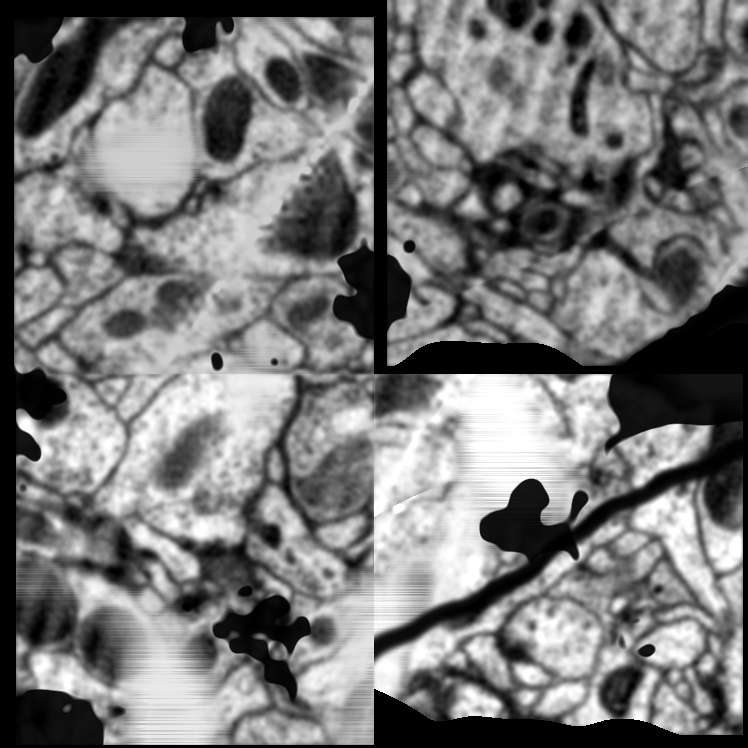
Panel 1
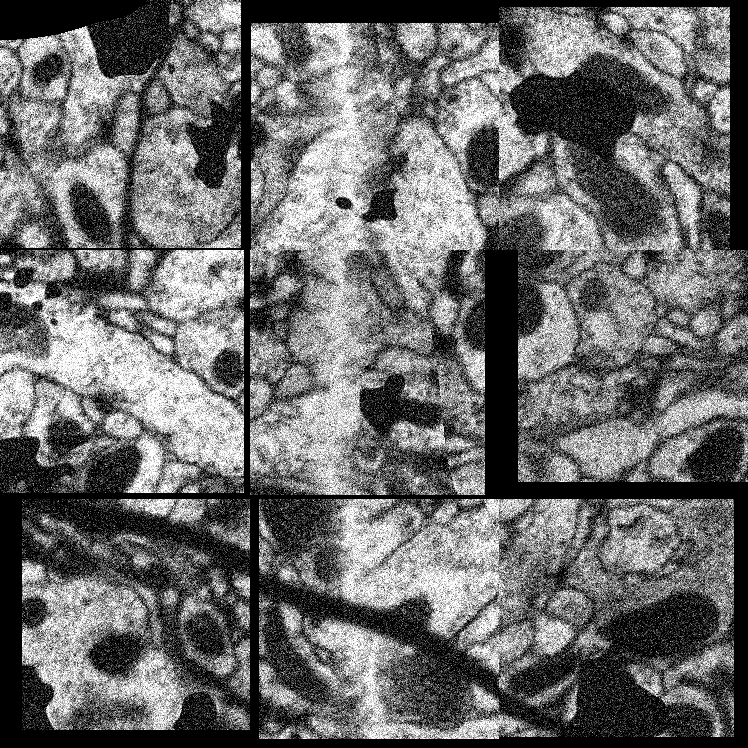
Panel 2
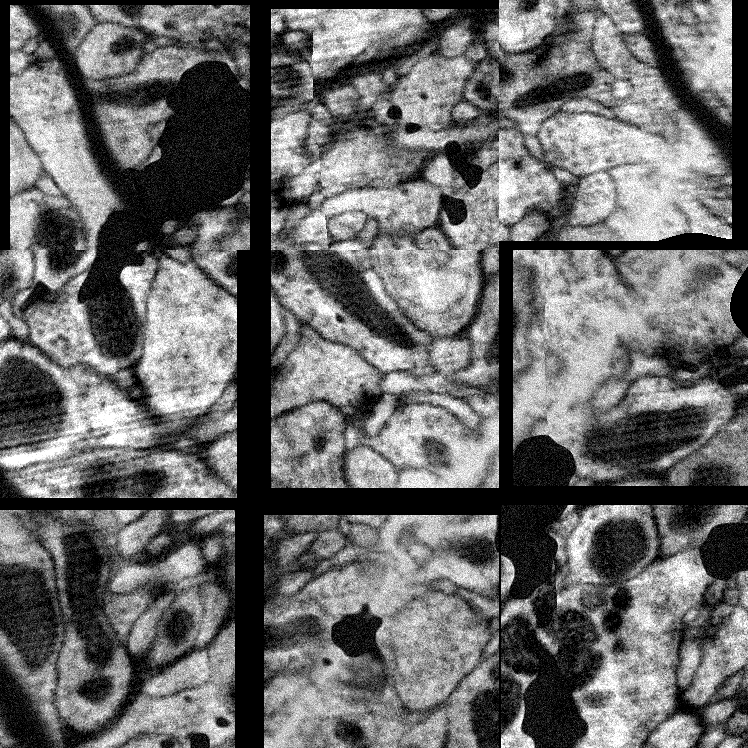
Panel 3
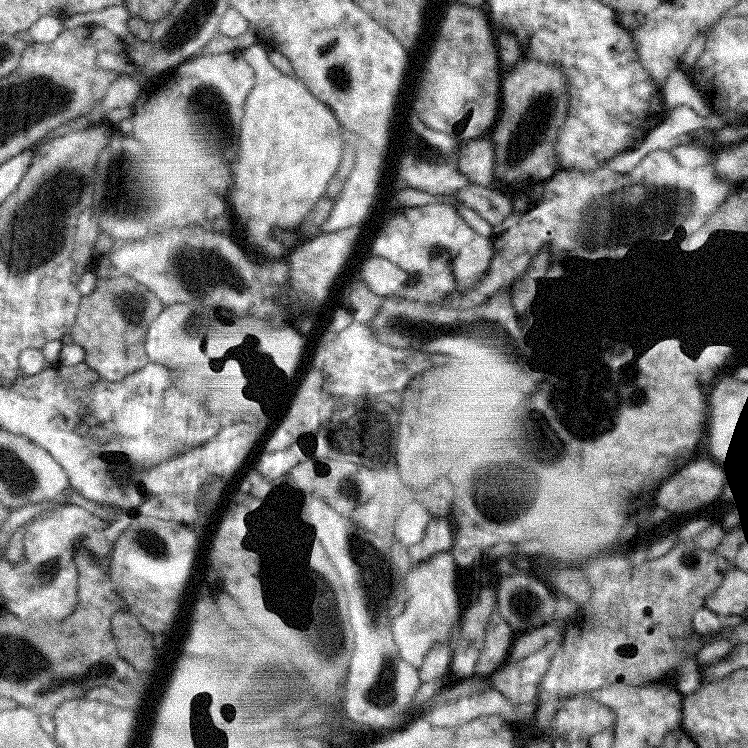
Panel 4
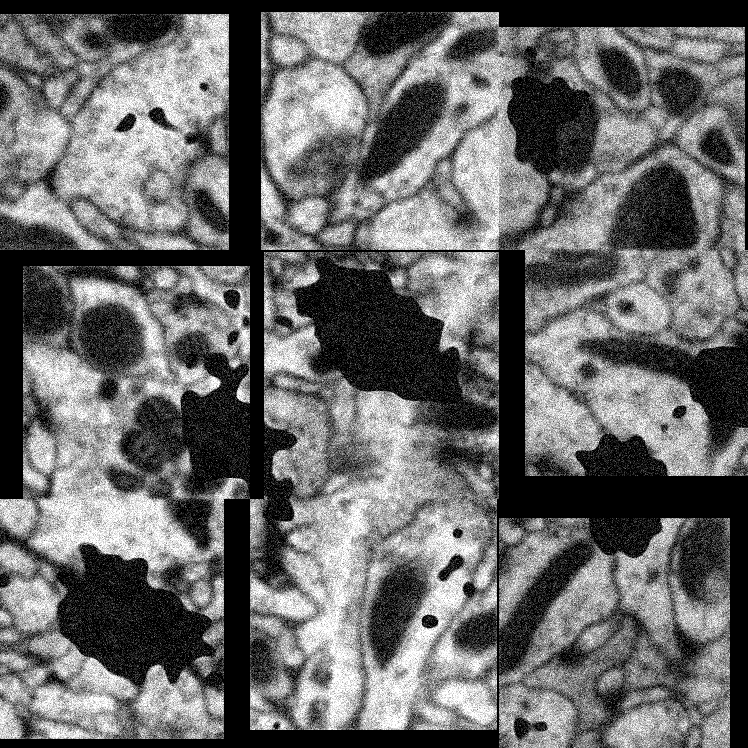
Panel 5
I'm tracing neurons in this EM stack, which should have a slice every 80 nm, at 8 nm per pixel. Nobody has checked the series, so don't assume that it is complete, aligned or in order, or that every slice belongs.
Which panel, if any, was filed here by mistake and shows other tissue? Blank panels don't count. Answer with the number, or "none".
none

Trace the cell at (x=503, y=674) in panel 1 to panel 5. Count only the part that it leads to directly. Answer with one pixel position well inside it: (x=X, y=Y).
(x=474, y=700)

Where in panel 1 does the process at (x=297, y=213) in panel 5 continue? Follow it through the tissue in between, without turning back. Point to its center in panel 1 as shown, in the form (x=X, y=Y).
(x=338, y=536)

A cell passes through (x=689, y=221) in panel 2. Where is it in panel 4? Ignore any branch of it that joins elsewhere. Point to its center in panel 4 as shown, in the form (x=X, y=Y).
(x=0, y=184)

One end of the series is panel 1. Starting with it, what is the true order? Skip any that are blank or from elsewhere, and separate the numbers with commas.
1, 5, 3, 4, 2

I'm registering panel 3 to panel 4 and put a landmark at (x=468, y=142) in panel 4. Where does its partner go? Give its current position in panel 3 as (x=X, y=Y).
(x=458, y=334)

